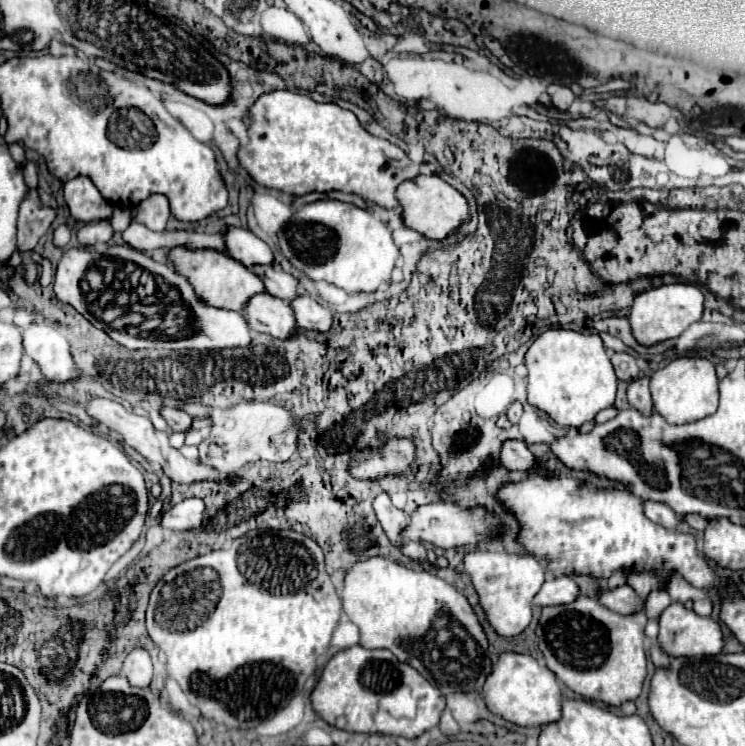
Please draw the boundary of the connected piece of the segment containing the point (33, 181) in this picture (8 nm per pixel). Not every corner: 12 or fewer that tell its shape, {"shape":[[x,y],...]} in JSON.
{"shape":[[23,163],[23,175],[31,189],[37,187],[37,167]]}

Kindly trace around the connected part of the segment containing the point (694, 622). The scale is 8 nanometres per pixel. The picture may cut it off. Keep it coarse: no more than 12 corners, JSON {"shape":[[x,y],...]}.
{"shape":[[673,601],[659,617],[669,657],[709,657],[725,647],[721,623]]}

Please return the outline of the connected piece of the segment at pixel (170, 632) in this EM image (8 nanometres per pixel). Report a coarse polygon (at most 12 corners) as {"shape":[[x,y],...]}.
{"shape":[[311,537],[167,571],[147,631],[203,717],[301,693],[341,601]]}

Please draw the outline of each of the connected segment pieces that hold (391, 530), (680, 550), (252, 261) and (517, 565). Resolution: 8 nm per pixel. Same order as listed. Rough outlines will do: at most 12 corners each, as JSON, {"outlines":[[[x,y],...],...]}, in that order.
{"outlines":[[[387,493],[375,501],[377,519],[395,547],[403,547],[403,533],[411,517],[393,507]],[[529,475],[499,499],[555,577],[675,569],[717,583],[695,539],[629,491]],[[227,229],[227,255],[245,267],[273,265],[249,229]],[[535,557],[463,559],[489,623],[517,635],[545,575]]]}

